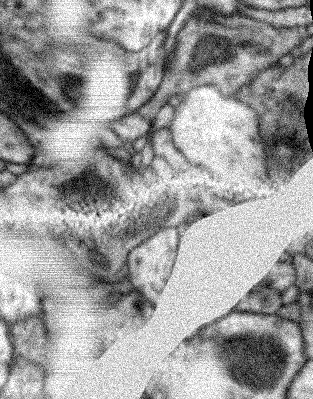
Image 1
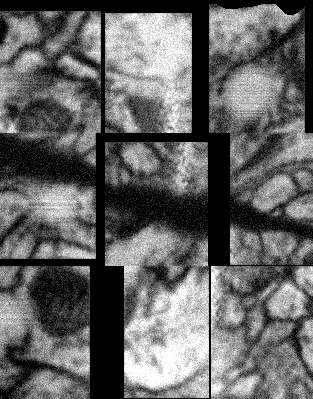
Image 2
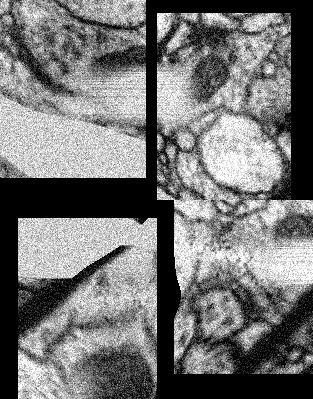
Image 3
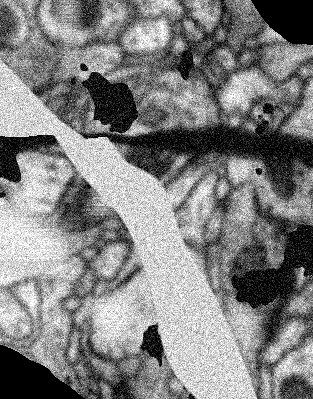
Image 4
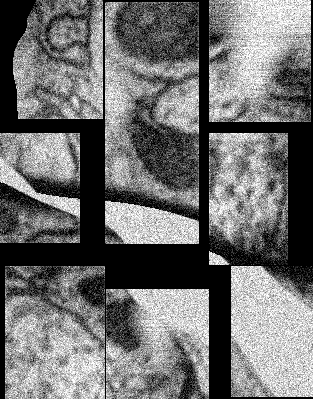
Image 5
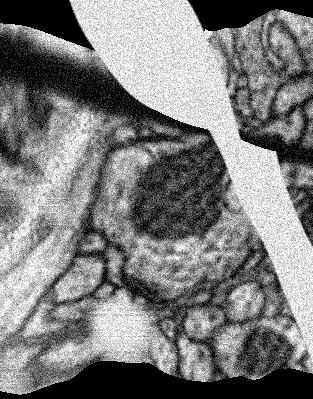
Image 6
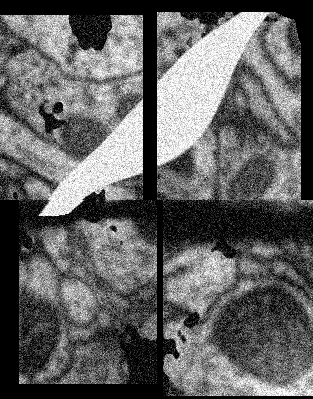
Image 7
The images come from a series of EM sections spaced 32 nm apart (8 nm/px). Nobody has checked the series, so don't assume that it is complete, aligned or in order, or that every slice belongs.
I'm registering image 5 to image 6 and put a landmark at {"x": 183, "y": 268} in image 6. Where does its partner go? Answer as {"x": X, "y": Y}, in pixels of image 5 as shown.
{"x": 258, "y": 181}

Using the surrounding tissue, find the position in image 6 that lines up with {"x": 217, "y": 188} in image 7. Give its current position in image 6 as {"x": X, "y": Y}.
{"x": 25, "y": 162}

